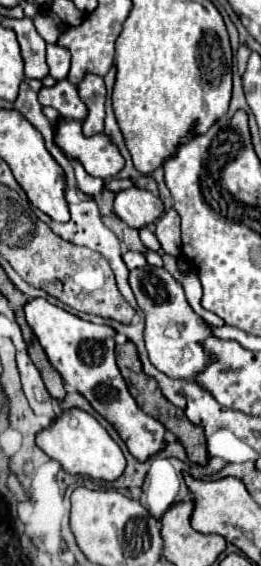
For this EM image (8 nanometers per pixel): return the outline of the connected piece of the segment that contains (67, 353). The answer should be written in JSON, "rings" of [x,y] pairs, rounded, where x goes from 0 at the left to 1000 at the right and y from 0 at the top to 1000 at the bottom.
{"rings":[[[115,528],[92,539],[100,567],[184,627],[184,638],[238,663],[245,677],[276,680],[314,694],[337,712],[444,758],[460,776],[483,783],[490,797],[529,811],[559,814],[575,804],[621,797],[628,790],[628,751],[552,730],[513,701],[498,698],[437,634],[437,581],[406,574],[360,574],[322,567],[176,528]]]}

